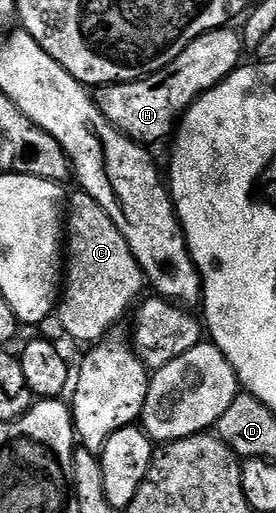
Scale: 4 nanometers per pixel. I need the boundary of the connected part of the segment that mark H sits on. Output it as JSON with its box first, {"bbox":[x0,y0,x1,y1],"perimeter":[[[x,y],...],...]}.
{"bbox":[97,26,245,146],"perimeter":[[[228,26],[201,34],[201,38],[189,42],[189,46],[185,46],[185,50],[181,50],[179,57],[173,62],[169,62],[169,66],[165,66],[141,80],[100,87],[97,92],[99,109],[109,118],[111,124],[122,130],[128,138],[137,140],[144,146],[152,146],[151,144],[165,139],[167,135],[168,139],[176,131],[183,113],[195,103],[198,96],[208,92],[210,88],[217,87],[230,72],[240,67],[242,60],[239,59],[245,56],[243,37],[236,29],[235,32],[233,29],[234,27]]]}

